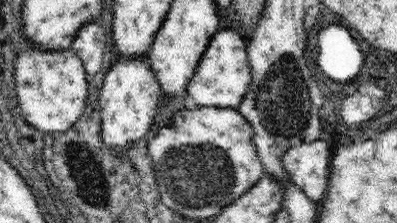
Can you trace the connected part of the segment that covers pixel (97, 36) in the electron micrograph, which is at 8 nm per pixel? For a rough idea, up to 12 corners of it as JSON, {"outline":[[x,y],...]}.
{"outline":[[94,20],[83,24],[71,46],[89,79],[101,71],[107,43]]}

